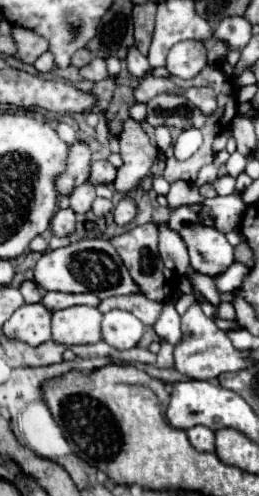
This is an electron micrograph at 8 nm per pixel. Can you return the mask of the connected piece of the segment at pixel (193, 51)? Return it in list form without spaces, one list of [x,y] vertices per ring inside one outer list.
[[[181,41],[167,55],[167,69],[181,79],[193,79],[209,65],[209,49],[205,41]]]

